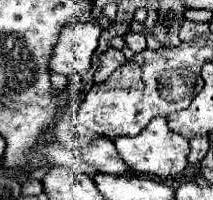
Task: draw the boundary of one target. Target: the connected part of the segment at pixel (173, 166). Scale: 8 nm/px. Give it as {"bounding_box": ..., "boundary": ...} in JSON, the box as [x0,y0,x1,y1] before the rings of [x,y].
{"bounding_box":[115,116,189,180],"boundary":[[[159,116],[153,118],[137,136],[117,136],[115,148],[125,164],[137,174],[149,176],[153,180],[163,180],[181,174],[187,168],[187,152],[189,152],[189,140],[171,132],[167,128],[167,118]]]}

